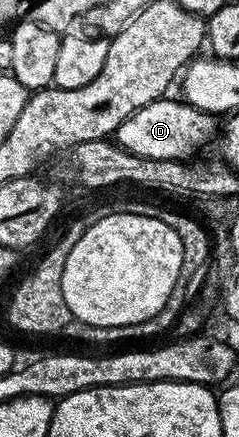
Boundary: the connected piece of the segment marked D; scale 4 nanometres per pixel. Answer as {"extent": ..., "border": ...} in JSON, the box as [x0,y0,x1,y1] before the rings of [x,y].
{"extent":[116,96,220,160],"border":[[[163,96],[158,101],[140,108],[116,132],[116,141],[123,146],[129,154],[152,160],[186,160],[193,150],[206,146],[210,141],[215,141],[220,130],[220,122],[215,115],[207,110],[198,110],[185,100],[173,102],[170,96]]]}

